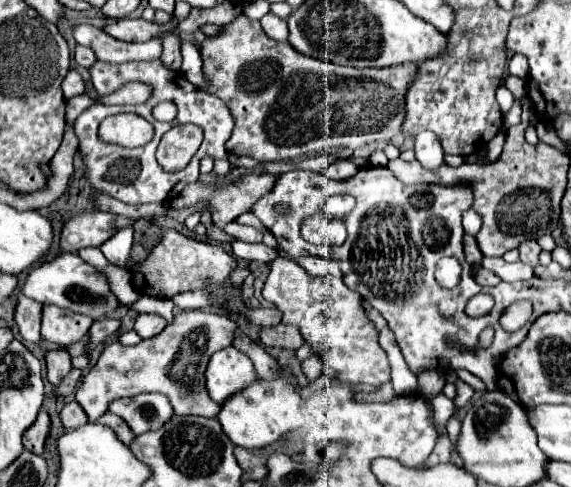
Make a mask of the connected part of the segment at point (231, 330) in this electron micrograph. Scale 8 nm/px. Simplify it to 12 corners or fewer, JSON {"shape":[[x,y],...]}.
{"shape":[[180,311],[152,339],[106,345],[76,389],[90,421],[114,399],[164,393],[176,415],[216,417],[212,353],[238,325]]}

